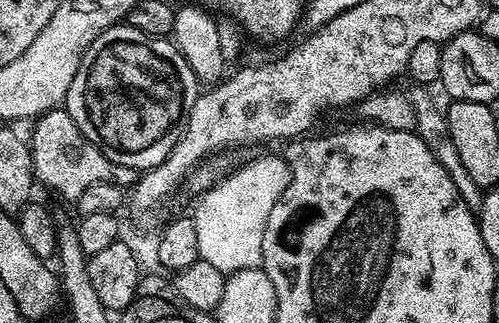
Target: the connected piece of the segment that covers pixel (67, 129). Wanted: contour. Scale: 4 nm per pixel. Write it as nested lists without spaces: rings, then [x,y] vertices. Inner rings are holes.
[[[64,107],[52,108],[32,125],[31,147],[33,150],[33,174],[38,185],[46,184],[53,192],[58,192],[63,199],[76,202],[83,190],[92,184],[120,184],[132,186],[136,184],[138,169],[119,166],[103,154],[87,137],[79,126],[75,126],[75,118],[66,112]]]

